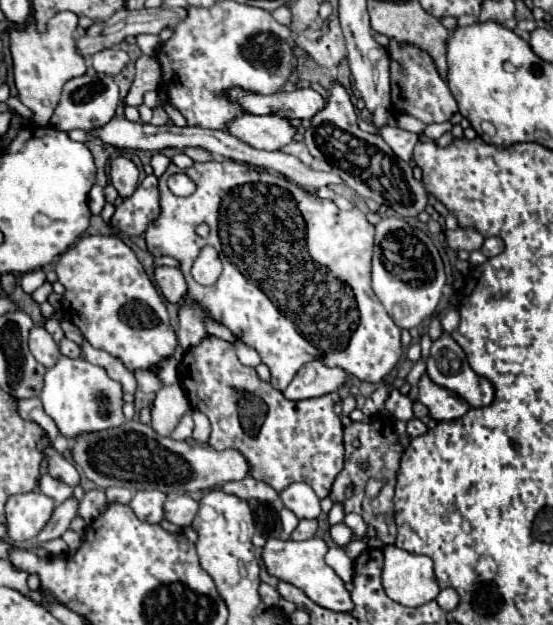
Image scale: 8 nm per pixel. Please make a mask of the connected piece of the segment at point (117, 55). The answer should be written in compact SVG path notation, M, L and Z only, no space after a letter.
M106 48L104 52L96 52L96 56L92 56L92 66L96 72L102 74L118 74L128 62L128 54L120 48Z

